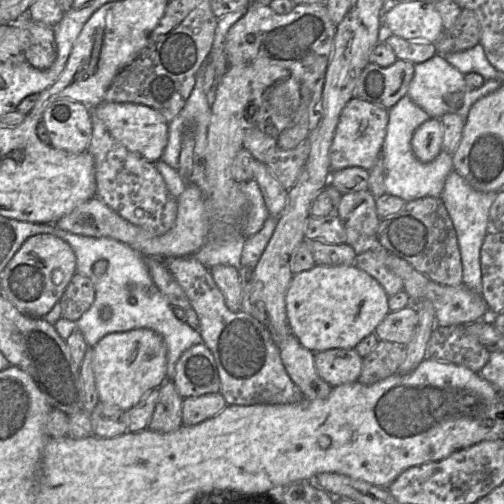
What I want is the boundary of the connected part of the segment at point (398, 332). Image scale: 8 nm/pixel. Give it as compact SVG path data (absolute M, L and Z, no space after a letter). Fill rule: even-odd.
M408 305L397 311L390 311L376 327L379 340L406 345L412 338L418 323L416 308Z

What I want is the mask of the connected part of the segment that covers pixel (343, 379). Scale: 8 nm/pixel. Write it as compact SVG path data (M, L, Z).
M334 348L314 353L319 376L332 387L358 380L363 358L354 349Z

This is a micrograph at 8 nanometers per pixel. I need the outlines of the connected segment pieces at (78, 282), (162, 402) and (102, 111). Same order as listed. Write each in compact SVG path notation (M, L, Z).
M75 273L60 298L62 317L77 321L92 305L95 287L85 276Z
M166 380L158 389L159 396L148 429L160 433L170 433L183 425L183 398L172 380Z
M102 102L93 108L94 115L105 125L109 134L128 151L155 163L161 158L168 142L168 122L153 109L133 103Z

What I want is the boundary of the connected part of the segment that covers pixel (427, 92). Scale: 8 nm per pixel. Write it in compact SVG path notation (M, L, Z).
M436 53L427 61L414 65L414 76L410 82L407 95L430 118L440 119L447 113L455 113L466 120L472 105L480 98L499 89L501 84L502 81L499 79L490 79L486 80L481 87L471 89L466 85L463 73L450 65L444 56Z

